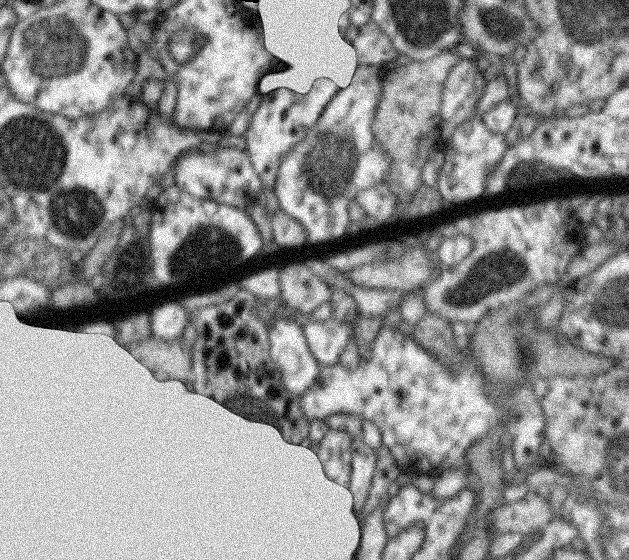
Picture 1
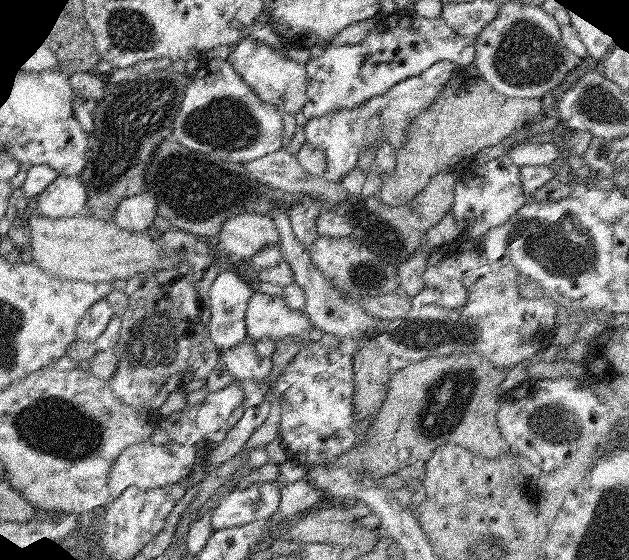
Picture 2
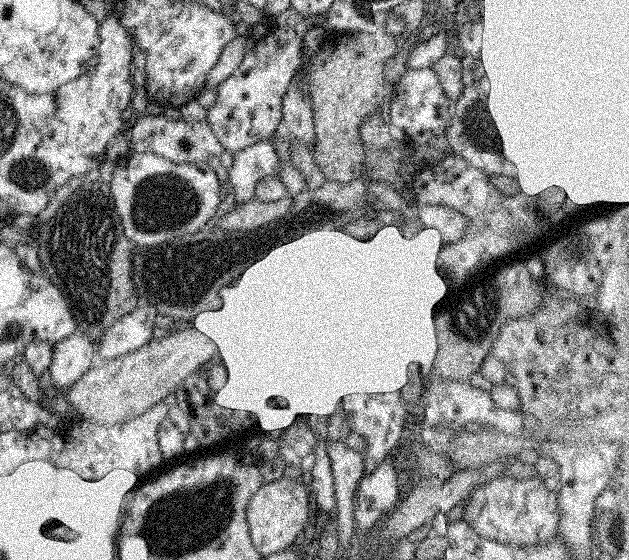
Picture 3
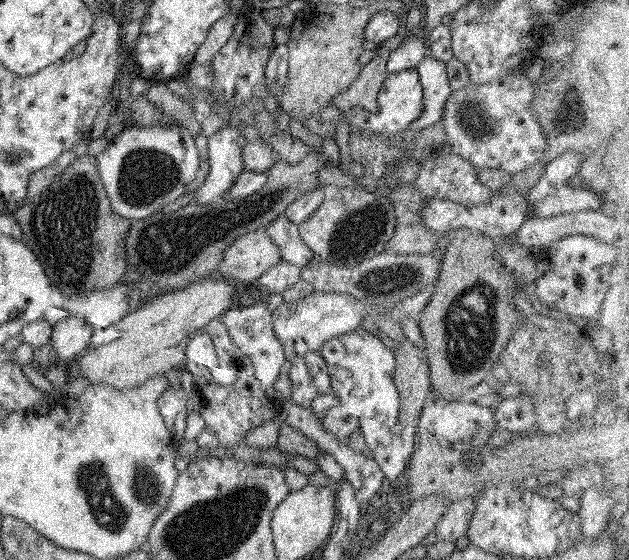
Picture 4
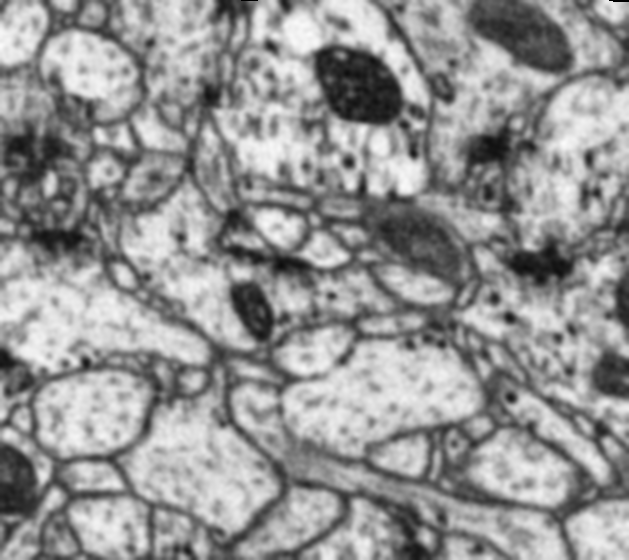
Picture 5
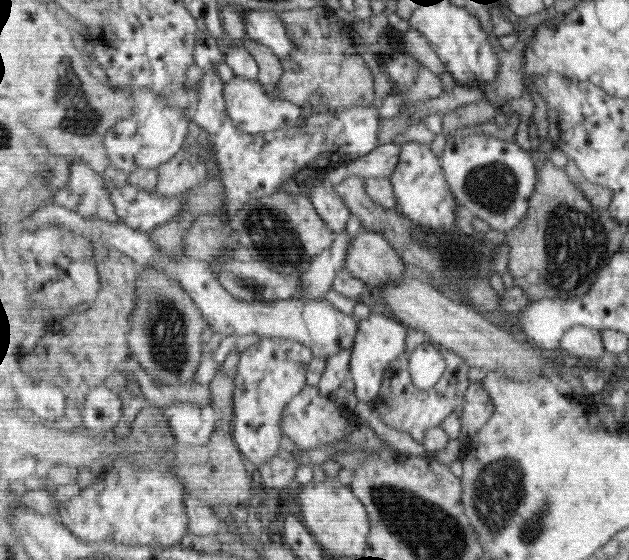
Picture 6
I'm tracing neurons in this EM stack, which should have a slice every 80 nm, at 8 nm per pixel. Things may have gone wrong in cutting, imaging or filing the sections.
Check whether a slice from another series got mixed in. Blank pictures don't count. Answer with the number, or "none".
5

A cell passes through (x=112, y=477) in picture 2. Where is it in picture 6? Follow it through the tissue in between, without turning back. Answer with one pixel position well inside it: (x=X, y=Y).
(x=336, y=520)

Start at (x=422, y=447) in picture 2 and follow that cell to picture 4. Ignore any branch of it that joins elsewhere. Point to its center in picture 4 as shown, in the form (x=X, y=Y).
(x=471, y=316)

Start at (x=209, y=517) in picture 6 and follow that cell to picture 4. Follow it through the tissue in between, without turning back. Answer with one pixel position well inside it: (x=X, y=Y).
(x=455, y=524)

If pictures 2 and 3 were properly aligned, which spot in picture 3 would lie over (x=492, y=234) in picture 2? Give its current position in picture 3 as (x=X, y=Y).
(x=446, y=134)

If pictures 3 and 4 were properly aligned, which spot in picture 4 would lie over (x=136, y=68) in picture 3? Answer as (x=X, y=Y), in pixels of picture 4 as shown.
(x=121, y=47)

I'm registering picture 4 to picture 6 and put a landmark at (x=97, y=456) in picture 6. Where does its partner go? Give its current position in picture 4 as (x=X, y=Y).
(x=529, y=457)

